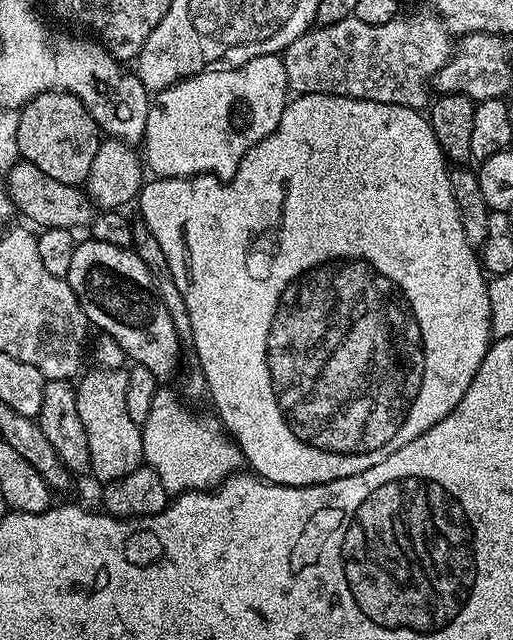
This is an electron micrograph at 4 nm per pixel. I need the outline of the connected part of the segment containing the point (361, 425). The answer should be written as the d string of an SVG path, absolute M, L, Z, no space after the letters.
M303 93L295 96L289 102L272 135L268 135L256 147L252 147L244 155L244 159L235 171L233 177L222 180L209 175L200 177L159 177L150 179L142 186L142 192L136 198L136 206L140 212L140 220L146 224L148 231L160 243L165 257L168 259L168 267L172 271L172 279L182 284L184 295L184 307L188 307L188 319L192 319L192 346L198 356L197 368L202 370L206 380L206 393L214 400L213 412L217 420L224 426L235 445L238 446L245 464L257 476L276 485L325 485L327 481L335 481L341 477L351 477L357 473L368 471L368 467L376 467L392 451L400 451L404 443L412 443L440 421L444 415L448 415L460 403L464 397L464 391L472 383L484 355L492 344L490 331L490 300L488 299L488 277L484 272L479 254L475 246L468 243L464 235L464 227L460 223L460 211L456 199L452 199L452 183L450 182L450 169L446 157L442 154L442 148L436 143L436 135L432 131L429 120L419 110L389 105L388 103L376 103L375 101L361 101L351 97L333 97L327 93Z

